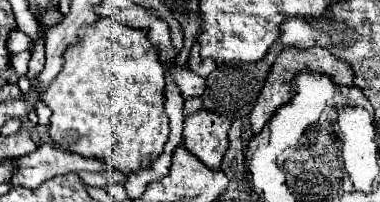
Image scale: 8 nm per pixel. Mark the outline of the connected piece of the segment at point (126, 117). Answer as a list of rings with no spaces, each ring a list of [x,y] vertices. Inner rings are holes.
[[[101,18],[93,26],[83,26],[79,36],[81,40],[65,50],[63,68],[43,96],[43,104],[51,110],[47,126],[49,138],[65,152],[105,160],[123,174],[149,170],[161,156],[169,136],[169,118],[163,110],[165,70],[159,64],[157,48],[147,40],[143,30],[129,28],[111,18]]]

